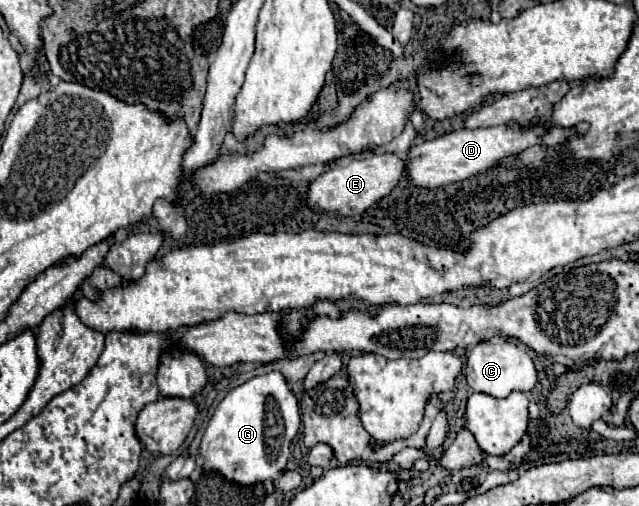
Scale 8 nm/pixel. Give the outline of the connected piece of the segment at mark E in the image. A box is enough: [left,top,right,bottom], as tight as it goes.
[309,153,405,215]

